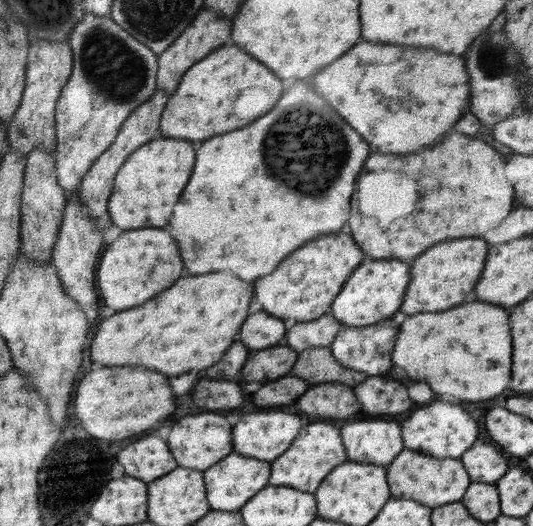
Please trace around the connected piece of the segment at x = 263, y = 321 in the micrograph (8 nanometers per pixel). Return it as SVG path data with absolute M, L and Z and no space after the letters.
M259 312L249 316L247 324L243 324L241 340L252 352L256 352L284 343L287 333L285 324L279 318L267 312Z

